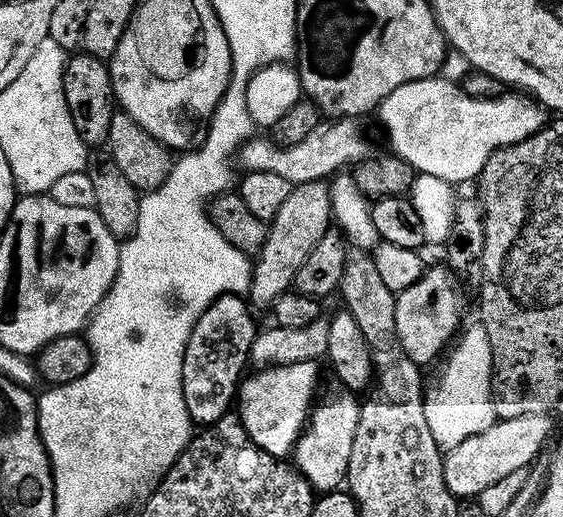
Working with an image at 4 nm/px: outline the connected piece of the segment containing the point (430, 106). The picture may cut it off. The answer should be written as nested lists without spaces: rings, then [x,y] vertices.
[[[441,78],[420,79],[399,85],[399,89],[386,97],[375,112],[376,118],[381,118],[385,126],[385,135],[393,146],[390,147],[392,154],[412,165],[414,172],[439,177],[454,185],[468,184],[481,174],[483,165],[495,151],[531,137],[547,122],[546,112],[532,98],[517,93],[502,93],[496,98],[477,98],[461,91],[456,82]]]

